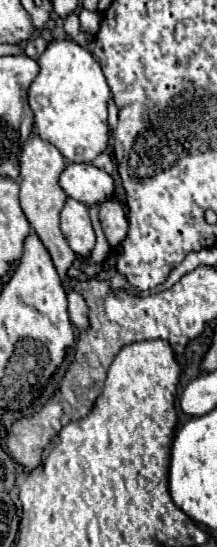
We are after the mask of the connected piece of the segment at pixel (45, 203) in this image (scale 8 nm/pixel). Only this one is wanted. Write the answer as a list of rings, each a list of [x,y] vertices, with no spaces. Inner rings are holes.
[[[32,135],[22,149],[22,155],[20,155],[20,203],[22,203],[22,211],[28,217],[32,229],[36,231],[40,241],[44,243],[44,247],[48,249],[48,253],[52,255],[54,267],[62,279],[66,277],[66,271],[70,269],[72,261],[76,259],[76,253],[70,249],[70,245],[66,243],[66,239],[60,231],[60,211],[66,203],[66,193],[58,185],[58,177],[64,171],[64,167],[66,167],[64,155],[54,145],[44,143],[38,135]]]

